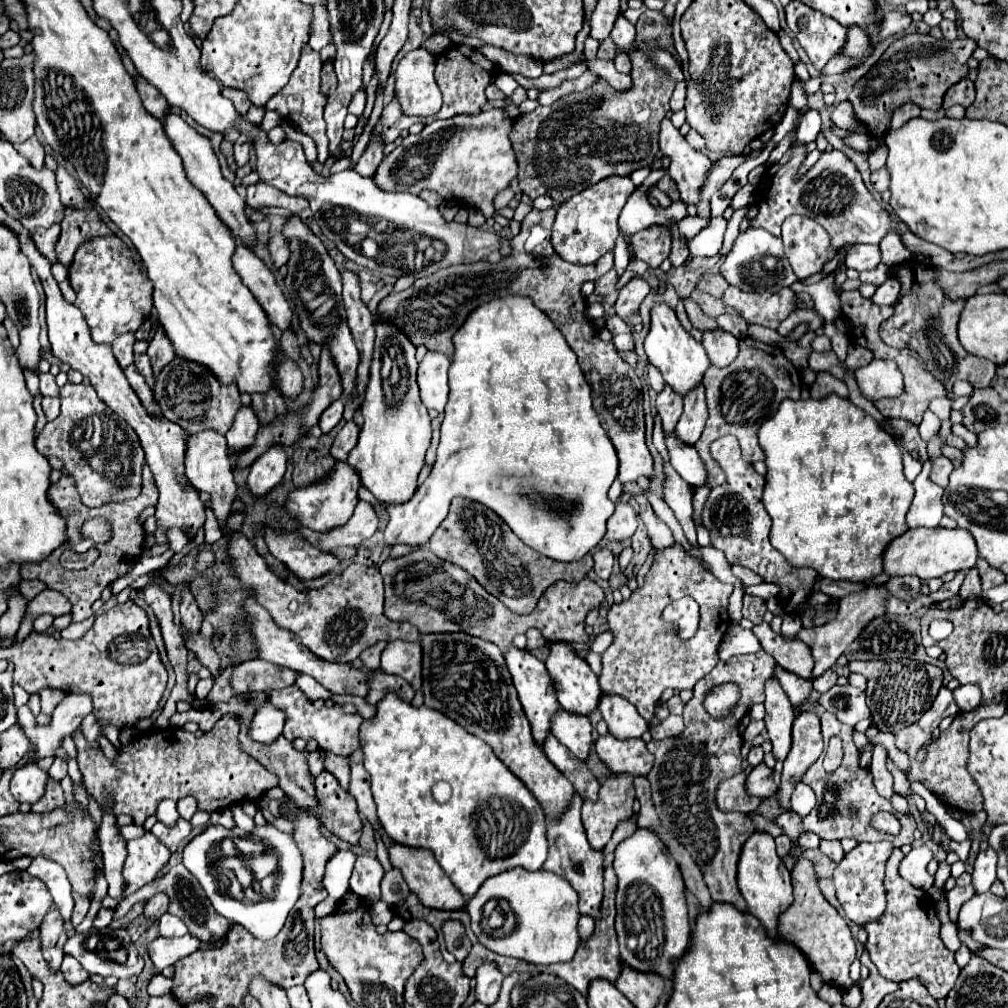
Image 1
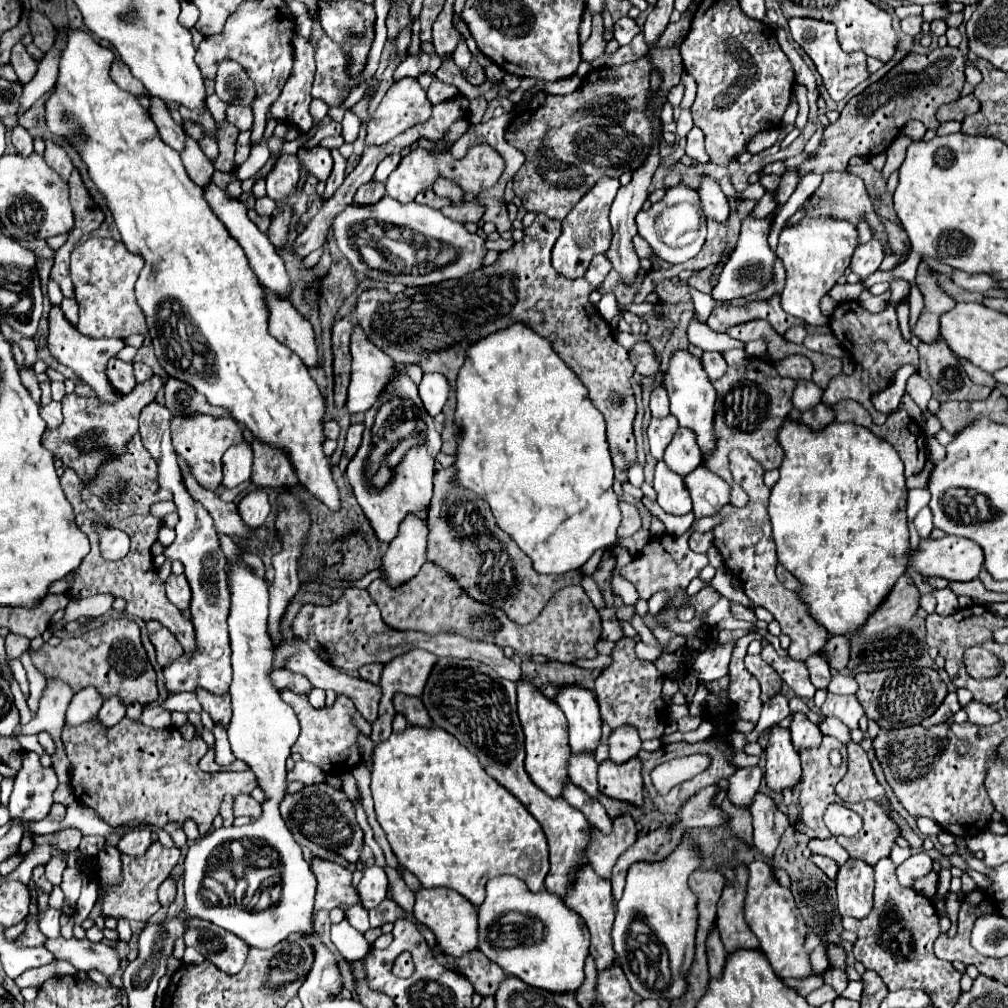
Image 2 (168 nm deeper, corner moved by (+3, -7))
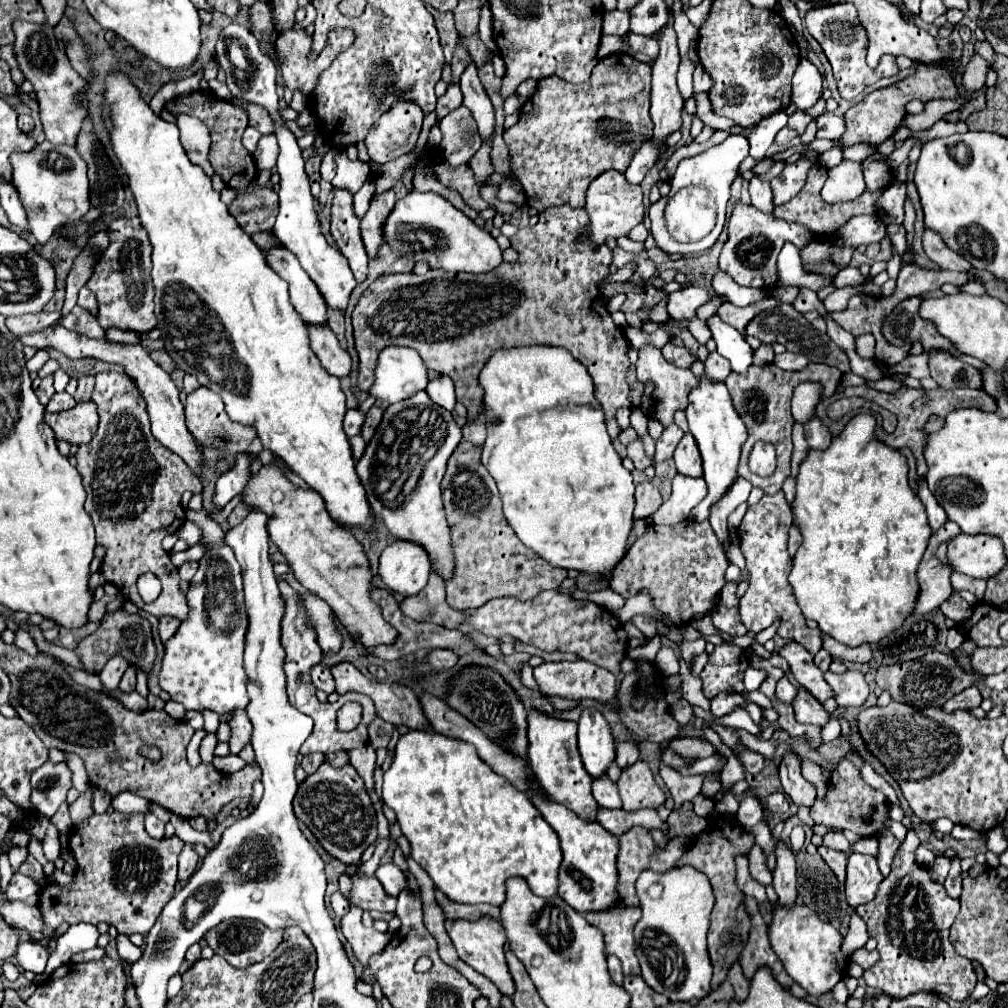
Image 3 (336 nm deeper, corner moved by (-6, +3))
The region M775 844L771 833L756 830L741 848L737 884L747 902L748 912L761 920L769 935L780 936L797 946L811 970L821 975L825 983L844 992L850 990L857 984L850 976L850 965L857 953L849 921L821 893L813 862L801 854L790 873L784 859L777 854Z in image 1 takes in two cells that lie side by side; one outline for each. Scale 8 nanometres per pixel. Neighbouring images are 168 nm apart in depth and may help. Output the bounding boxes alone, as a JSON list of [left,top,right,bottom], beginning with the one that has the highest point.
[[737,830,794,936],[777,855,857,992]]

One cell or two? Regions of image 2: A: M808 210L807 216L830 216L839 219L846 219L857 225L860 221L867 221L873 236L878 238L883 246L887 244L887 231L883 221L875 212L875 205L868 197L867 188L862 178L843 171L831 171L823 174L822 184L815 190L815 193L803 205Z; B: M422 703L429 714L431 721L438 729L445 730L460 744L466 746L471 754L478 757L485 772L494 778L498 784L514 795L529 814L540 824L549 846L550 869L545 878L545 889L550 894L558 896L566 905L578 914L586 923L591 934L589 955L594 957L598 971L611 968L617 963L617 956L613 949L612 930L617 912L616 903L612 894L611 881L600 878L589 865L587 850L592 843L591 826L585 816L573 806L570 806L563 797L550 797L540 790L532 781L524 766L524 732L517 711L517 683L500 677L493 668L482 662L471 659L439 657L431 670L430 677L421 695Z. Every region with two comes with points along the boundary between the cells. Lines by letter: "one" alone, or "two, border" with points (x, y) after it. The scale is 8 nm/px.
A: one
B: two, border (588, 865), (582, 865), (570, 876), (571, 880), (565, 900)

